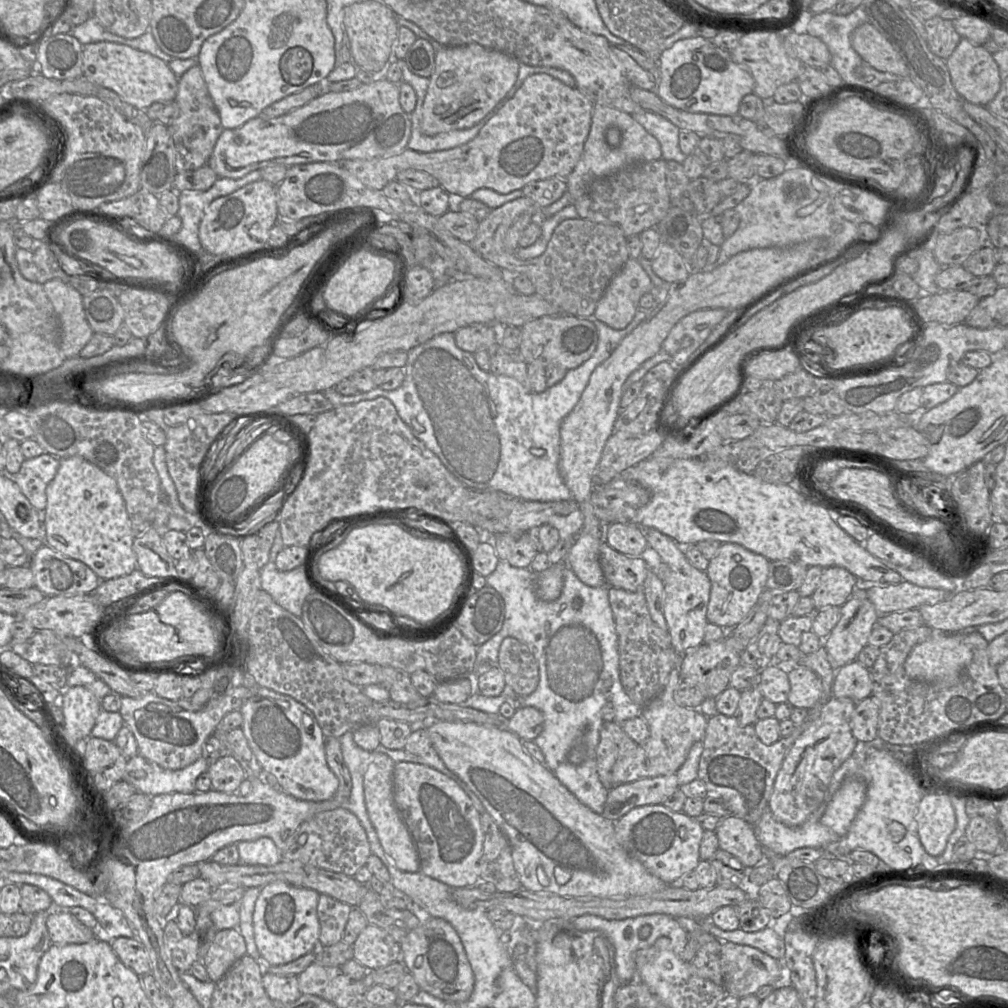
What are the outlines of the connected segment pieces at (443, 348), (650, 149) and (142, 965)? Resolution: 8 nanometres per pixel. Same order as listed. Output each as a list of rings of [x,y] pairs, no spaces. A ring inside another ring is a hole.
[[[639,307],[632,321],[620,330],[610,328],[594,315],[587,317],[598,330],[598,343],[595,351],[581,365],[568,370],[561,381],[540,393],[527,391],[512,377],[481,370],[472,353],[457,347],[454,333],[445,332],[407,352],[408,358],[404,367],[405,379],[396,390],[385,391],[380,387],[375,387],[369,392],[344,396],[334,388],[330,388],[323,394],[334,407],[355,404],[377,397],[389,399],[412,434],[440,459],[456,479],[470,489],[493,490],[526,501],[570,500],[572,494],[559,471],[561,422],[579,401],[594,369],[605,361],[622,339],[649,314],[650,309]]]
[[[594,104],[591,126],[584,143],[582,154],[570,175],[566,178],[567,191],[570,194],[570,203],[579,199],[595,179],[617,173],[630,165],[655,161],[662,158],[661,146],[658,140],[649,134],[630,114],[610,106]],[[617,128],[621,138],[619,145],[611,147],[605,142],[605,130]]]
[[[117,937],[110,944],[121,962],[137,975],[151,973],[149,954],[137,938]]]

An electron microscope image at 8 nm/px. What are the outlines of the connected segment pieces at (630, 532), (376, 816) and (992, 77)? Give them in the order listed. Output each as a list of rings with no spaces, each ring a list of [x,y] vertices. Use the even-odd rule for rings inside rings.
[[[632,522],[605,524],[604,541],[628,556],[641,556],[648,546],[643,528]]]
[[[373,751],[364,775],[364,799],[369,819],[377,833],[378,839],[395,866],[406,872],[418,872],[420,859],[415,842],[404,824],[394,802],[393,772],[395,762],[386,754]]]
[[[961,38],[951,56],[945,60],[952,84],[964,101],[987,106],[1000,89],[999,67],[983,45],[975,45],[966,38]]]

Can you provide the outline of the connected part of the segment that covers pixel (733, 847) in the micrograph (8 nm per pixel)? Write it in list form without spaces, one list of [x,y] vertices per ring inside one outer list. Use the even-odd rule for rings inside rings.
[[[730,815],[718,824],[719,848],[736,857],[745,868],[753,868],[765,860],[765,850],[759,843],[754,826]]]

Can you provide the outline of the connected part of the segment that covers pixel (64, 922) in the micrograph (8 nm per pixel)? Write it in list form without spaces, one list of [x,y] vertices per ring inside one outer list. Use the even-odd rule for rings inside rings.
[[[53,907],[46,919],[46,926],[52,944],[82,944],[95,939],[94,931],[83,925],[67,909]]]

